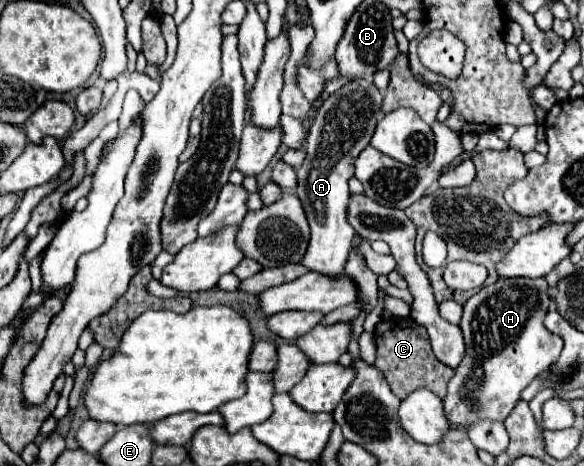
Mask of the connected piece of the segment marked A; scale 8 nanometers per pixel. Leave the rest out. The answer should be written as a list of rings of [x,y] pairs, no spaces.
[[[352,79],[348,85],[344,85],[334,95],[330,95],[316,113],[316,119],[312,123],[310,135],[304,145],[306,159],[304,159],[302,167],[298,169],[298,189],[296,189],[296,195],[302,201],[302,207],[306,211],[306,217],[308,217],[310,229],[312,229],[308,251],[302,259],[302,263],[310,271],[318,271],[324,275],[344,273],[344,263],[348,259],[348,251],[350,251],[352,237],[354,237],[354,229],[348,223],[348,205],[350,205],[348,181],[354,177],[356,157],[360,155],[362,149],[366,149],[370,145],[374,127],[376,127],[376,113],[380,111],[380,107],[382,107],[382,95],[380,95],[378,87],[368,79]]]

